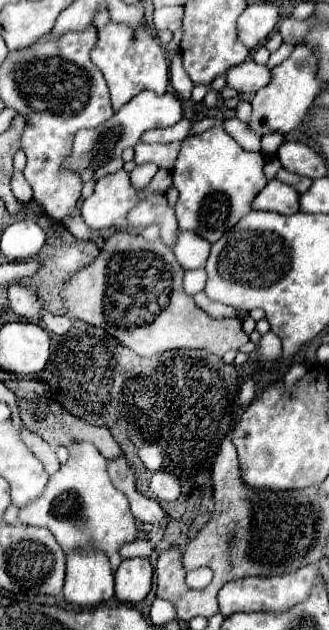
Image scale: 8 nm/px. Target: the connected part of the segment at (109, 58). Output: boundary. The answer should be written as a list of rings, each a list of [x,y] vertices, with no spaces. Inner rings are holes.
[[[145,19],[143,25],[133,29],[125,23],[107,23],[103,29],[97,31],[97,43],[91,51],[91,61],[103,71],[113,109],[119,111],[131,97],[137,93],[151,89],[155,93],[163,93],[169,85],[169,65],[165,49],[159,45],[157,37],[149,31]]]

